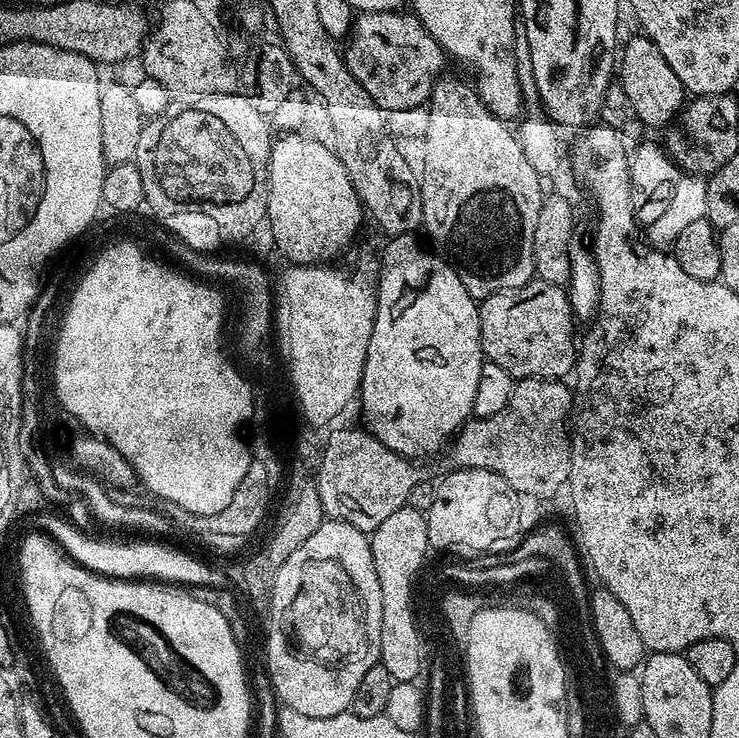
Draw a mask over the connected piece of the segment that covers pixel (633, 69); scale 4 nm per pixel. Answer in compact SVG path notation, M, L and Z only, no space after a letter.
M636 34L625 48L623 45L622 55L618 60L618 82L624 87L627 107L632 108L633 114L642 123L649 124L652 128L660 128L668 123L671 125L685 107L686 93L678 74L670 70L670 62L662 58L658 46L654 46L649 36Z

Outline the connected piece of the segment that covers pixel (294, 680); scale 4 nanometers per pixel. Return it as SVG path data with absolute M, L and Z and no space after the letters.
M325 519L288 558L282 562L277 576L273 580L270 593L272 605L268 608L268 660L266 667L271 677L271 685L279 703L285 708L292 708L298 714L310 718L330 718L347 713L352 706L354 690L358 690L358 682L366 678L366 670L380 663L380 647L382 646L382 586L378 586L378 574L374 570L372 557L372 541L363 532L341 520Z

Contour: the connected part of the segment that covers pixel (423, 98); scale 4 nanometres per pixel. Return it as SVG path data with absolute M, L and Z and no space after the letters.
M360 12L347 37L348 52L343 53L350 74L374 98L385 113L406 111L429 103L432 88L441 79L446 53L424 29L415 15L395 12Z

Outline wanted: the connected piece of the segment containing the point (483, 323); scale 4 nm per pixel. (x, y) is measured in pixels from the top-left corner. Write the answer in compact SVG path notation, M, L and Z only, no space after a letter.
M529 282L513 292L499 292L479 301L480 350L485 361L502 366L516 380L564 378L576 367L577 325L567 291L558 284Z

